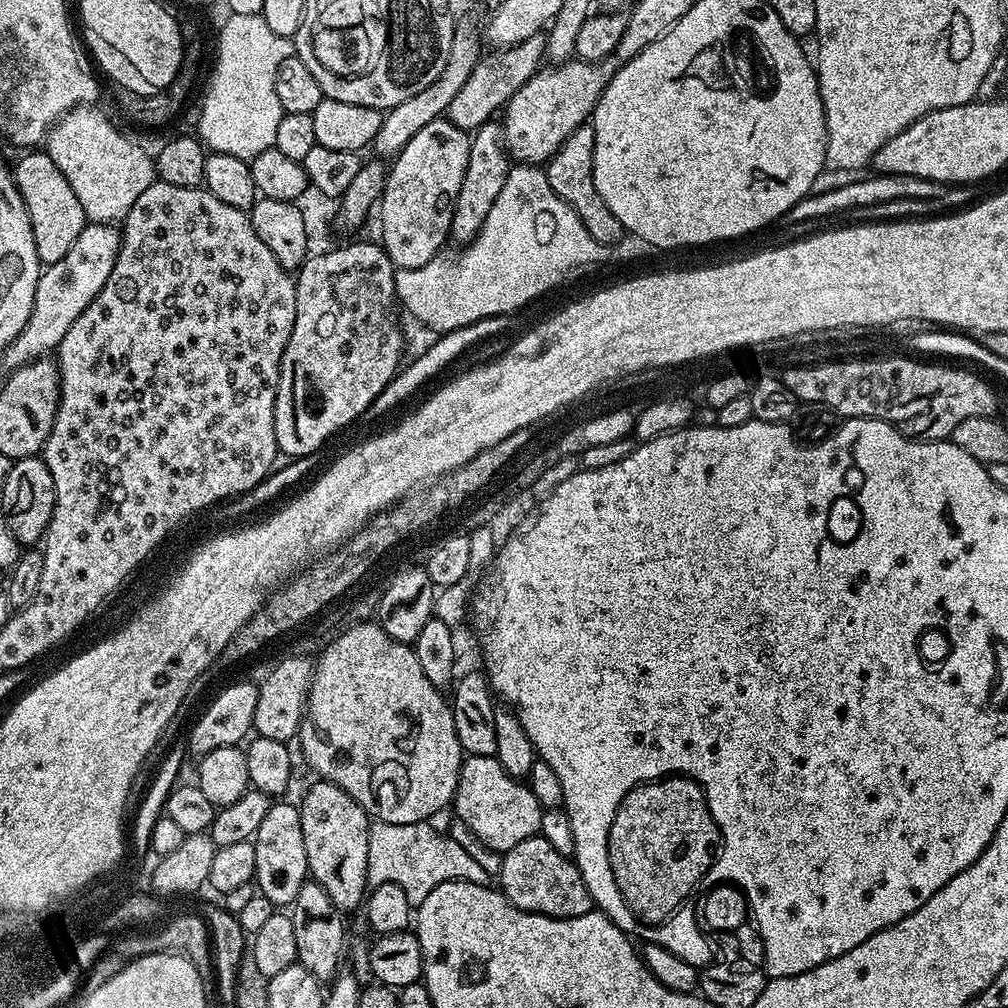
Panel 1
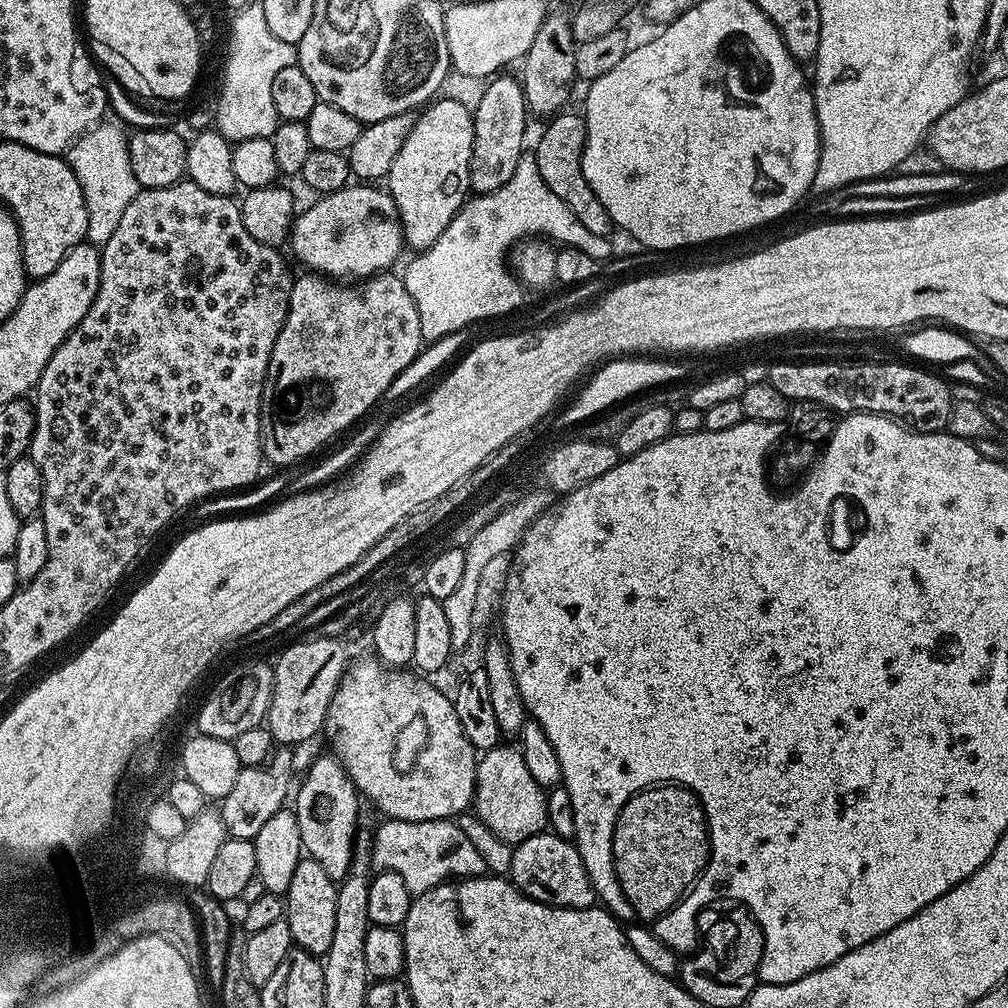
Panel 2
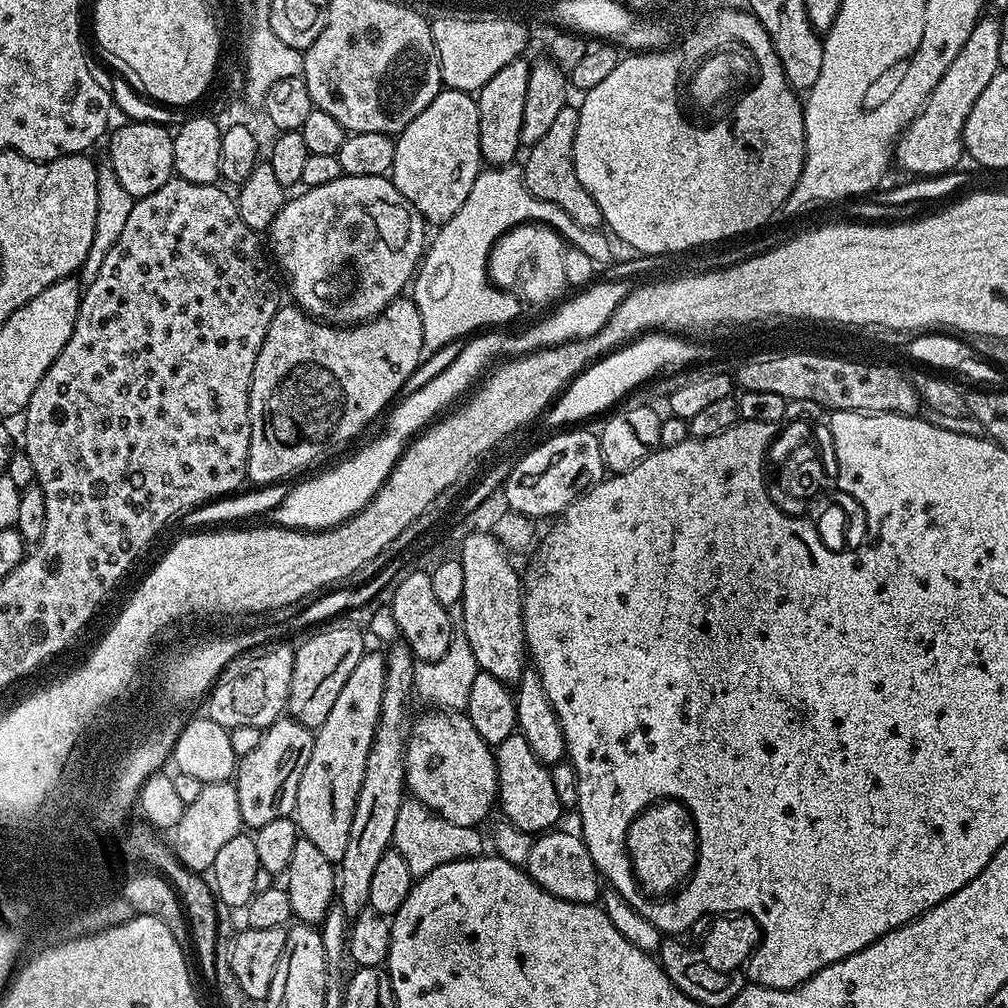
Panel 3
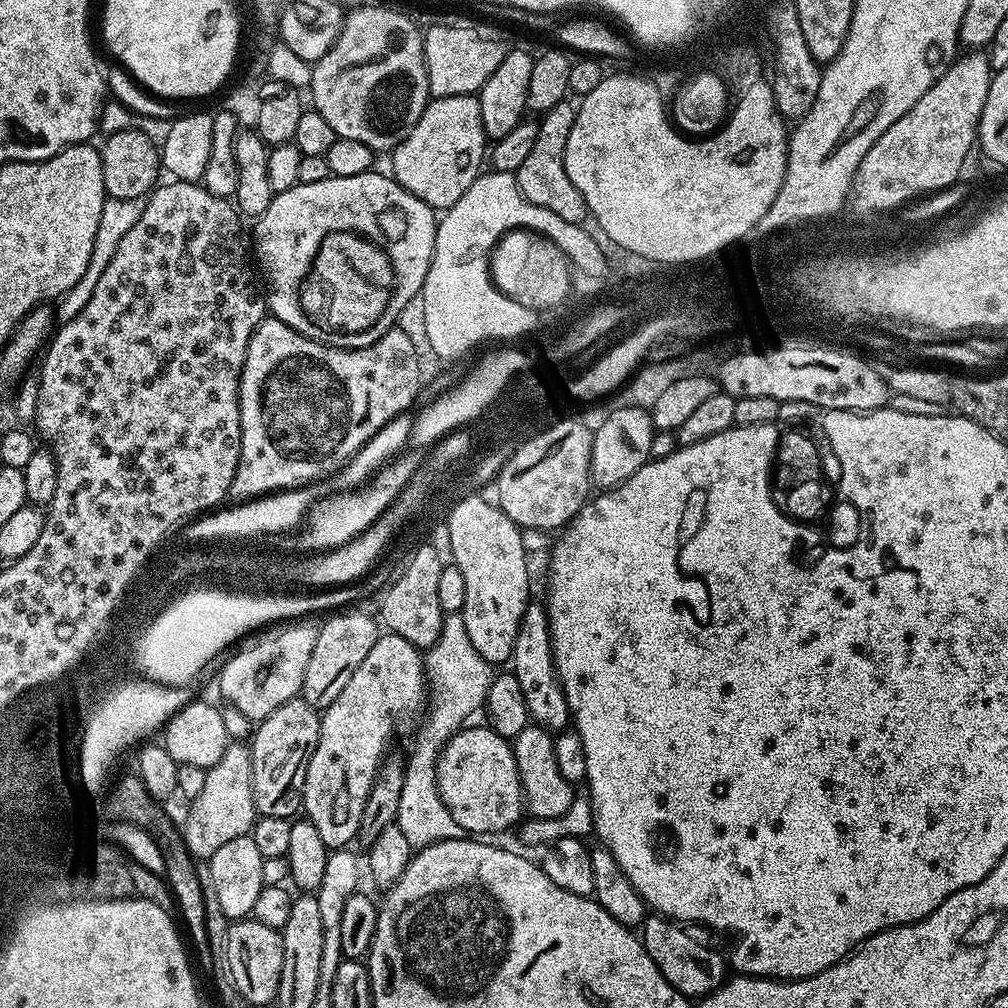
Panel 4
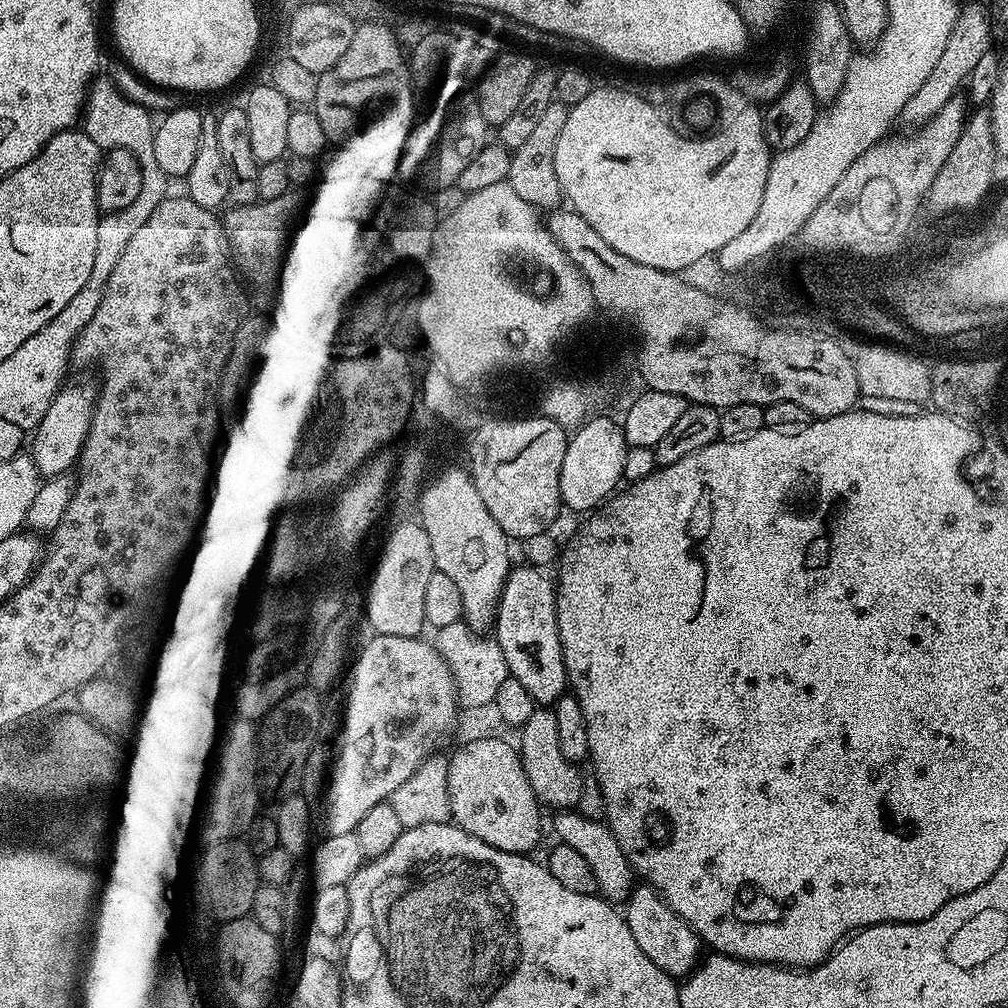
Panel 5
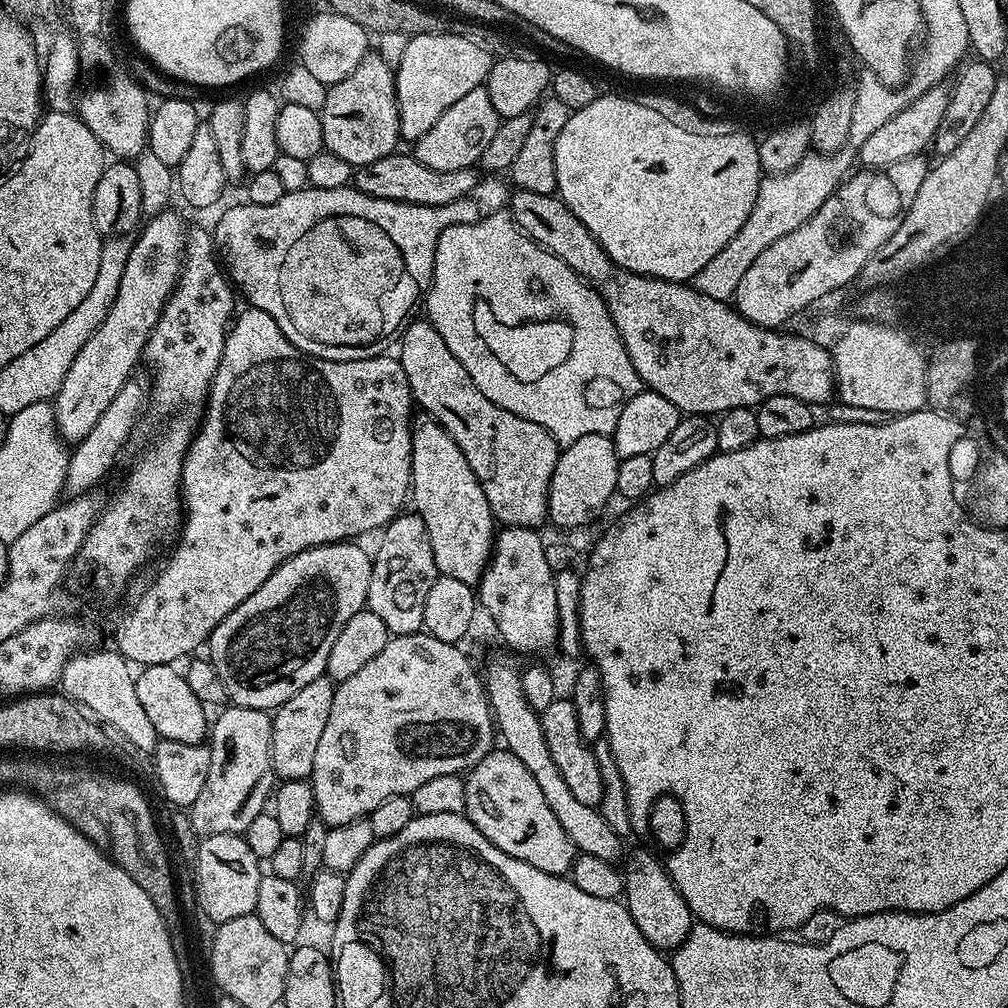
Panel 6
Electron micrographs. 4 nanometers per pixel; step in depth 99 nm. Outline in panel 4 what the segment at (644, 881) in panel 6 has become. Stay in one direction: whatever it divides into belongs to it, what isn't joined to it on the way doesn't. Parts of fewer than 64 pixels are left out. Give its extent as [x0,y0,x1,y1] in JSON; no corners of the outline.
[638,914,726,998]

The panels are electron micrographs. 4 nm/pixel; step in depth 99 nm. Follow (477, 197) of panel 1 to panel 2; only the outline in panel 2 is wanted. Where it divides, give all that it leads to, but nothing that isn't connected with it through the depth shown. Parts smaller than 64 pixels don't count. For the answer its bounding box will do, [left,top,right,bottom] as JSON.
[468,74,530,193]

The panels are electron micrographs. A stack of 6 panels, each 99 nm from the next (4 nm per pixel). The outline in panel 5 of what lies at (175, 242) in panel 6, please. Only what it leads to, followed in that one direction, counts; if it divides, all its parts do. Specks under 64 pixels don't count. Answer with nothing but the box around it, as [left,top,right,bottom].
[30,384,96,478]

